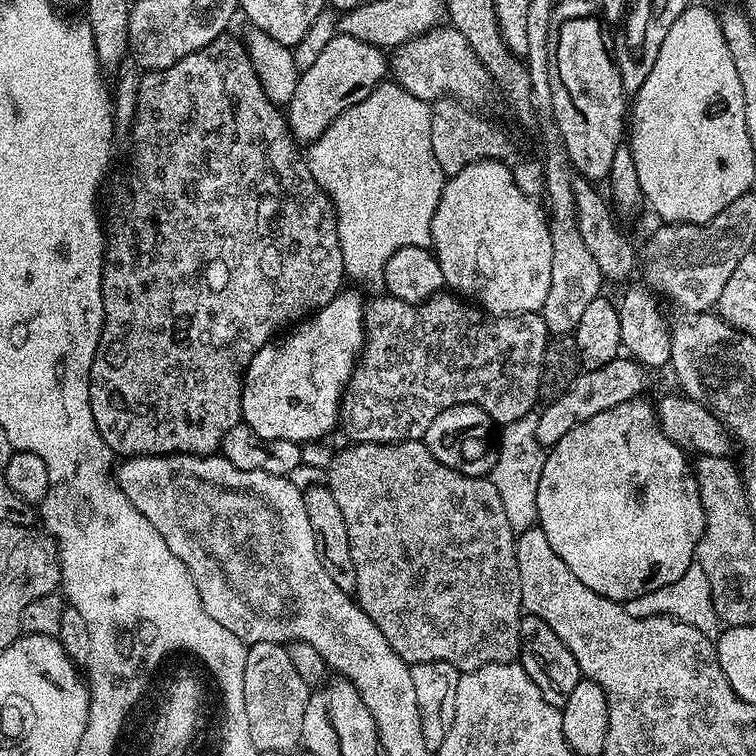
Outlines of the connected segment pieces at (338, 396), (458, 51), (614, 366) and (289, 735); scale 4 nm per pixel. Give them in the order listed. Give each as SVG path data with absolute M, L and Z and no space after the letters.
M341 290L329 304L284 334L289 336L281 335L262 345L248 363L240 414L259 440L285 440L307 446L311 440L322 439L335 424L337 427L344 389L364 346L365 301L356 292Z
M437 26L399 44L390 56L390 72L395 83L414 94L414 98L429 102L443 100L447 94L465 106L477 106L487 102L488 87L494 84L466 38L451 26Z
M617 358L606 362L606 366L601 368L581 371L562 398L543 405L544 412L539 413L538 420L538 442L545 446L556 444L566 438L574 426L594 418L594 414L602 414L602 410L610 410L614 406L622 406L622 402L643 397L648 388L647 374L645 366L632 358Z
M274 642L251 645L242 656L242 681L245 684L244 699L251 741L258 752L288 752L295 744L299 745L310 685L302 682L298 670L294 670L287 647Z

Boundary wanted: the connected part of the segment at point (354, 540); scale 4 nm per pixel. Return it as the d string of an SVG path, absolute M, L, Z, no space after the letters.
M401 440L399 444L362 444L353 443L352 448L344 448L332 460L332 465L328 468L328 480L326 479L326 487L334 494L334 502L338 502L338 510L342 510L342 518L346 518L346 534L350 538L350 554L354 562L354 574L358 574L358 582L354 599L359 604L360 609L368 615L374 622L374 626L378 626L378 630L382 630L382 638L386 638L386 642L390 642L390 646L400 657L410 666L413 664L421 664L422 662L450 662L450 666L454 666L461 672L473 672L487 664L510 664L519 657L520 654L520 621L522 619L522 586L518 578L518 558L516 557L516 542L514 533L510 526L509 520L506 518L506 506L502 506L502 497L498 494L498 486L494 486L494 482L488 476L467 476L458 470L450 470L450 466L446 466L442 462L438 462L438 458L434 458L434 454L430 454L430 450L418 440Z

